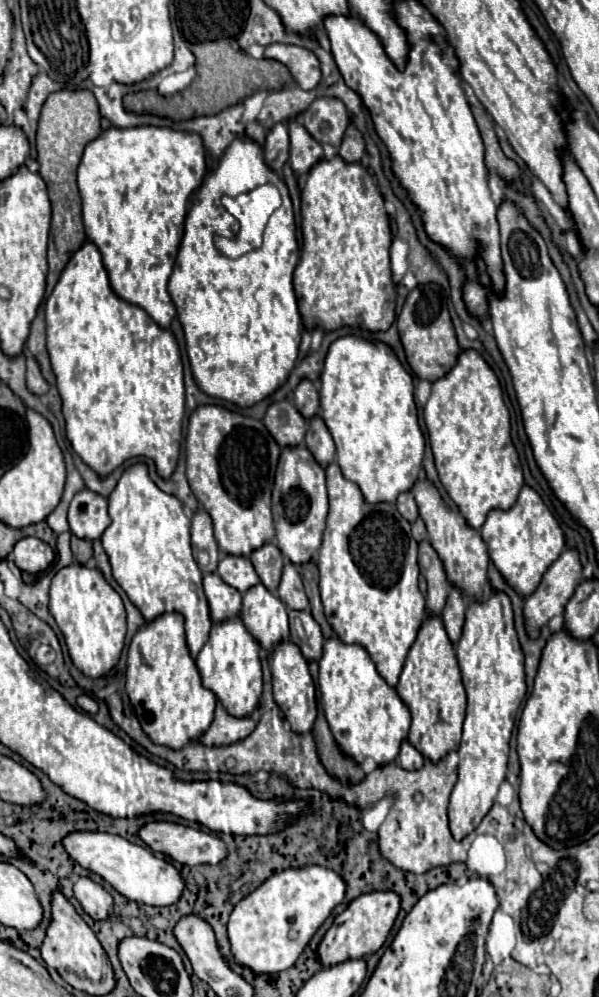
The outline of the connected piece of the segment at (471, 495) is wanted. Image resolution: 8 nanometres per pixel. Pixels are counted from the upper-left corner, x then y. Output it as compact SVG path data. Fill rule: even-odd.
M476 349L460 351L456 365L432 383L424 421L440 481L470 527L480 529L490 509L508 509L516 503L524 477L512 445L510 411L496 373Z

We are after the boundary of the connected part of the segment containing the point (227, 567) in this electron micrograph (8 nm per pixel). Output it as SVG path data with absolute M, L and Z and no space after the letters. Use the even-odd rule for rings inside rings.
M222 555L220 563L218 563L218 575L232 585L234 589L238 589L240 593L244 593L246 589L250 589L252 585L260 583L254 565L248 557L238 557L238 555Z

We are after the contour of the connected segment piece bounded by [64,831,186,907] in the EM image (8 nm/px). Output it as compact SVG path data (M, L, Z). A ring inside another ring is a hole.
M76 831L64 839L64 845L76 863L98 873L104 881L108 881L126 899L132 899L132 901L138 901L144 905L152 905L152 907L174 905L174 901L182 899L182 889L186 887L186 883L184 883L180 871L166 859L156 857L146 847L130 843L128 839L124 839L120 835Z

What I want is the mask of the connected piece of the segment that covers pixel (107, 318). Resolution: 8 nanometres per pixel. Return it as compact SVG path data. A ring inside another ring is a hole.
M86 241L72 255L46 301L46 335L56 387L62 397L66 435L82 461L104 477L130 457L150 457L156 461L158 473L170 477L178 463L186 397L178 341L142 307L120 299L112 291L102 255L92 241Z

